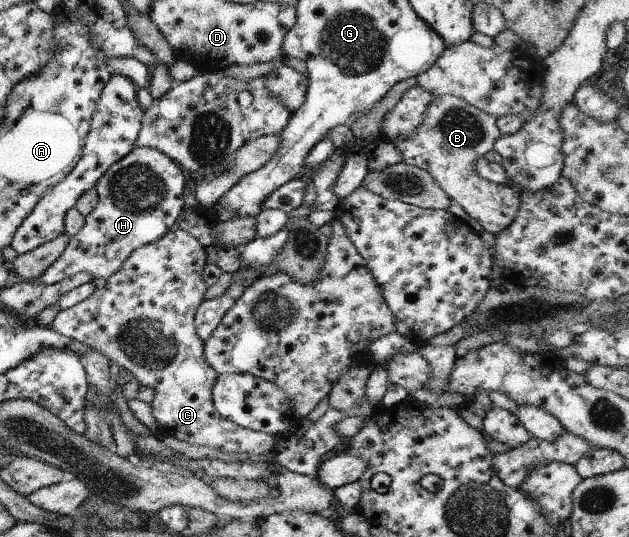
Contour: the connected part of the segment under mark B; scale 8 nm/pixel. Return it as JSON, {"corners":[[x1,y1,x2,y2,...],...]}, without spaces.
{"corners":[[442,95,433,98,427,106,423,123,409,139,392,141,401,153,403,162,431,173,431,177,441,185,453,203,459,204,484,231,493,234,501,233,514,222,522,204,521,195,513,188,491,183,475,171,477,161,494,149,494,143,501,136,497,119,495,115,477,109,465,99]]}

